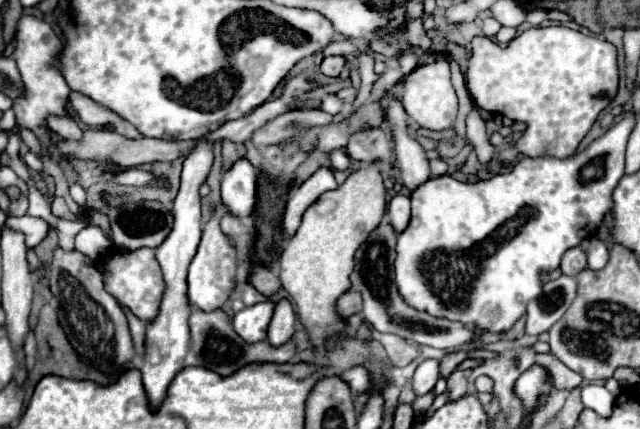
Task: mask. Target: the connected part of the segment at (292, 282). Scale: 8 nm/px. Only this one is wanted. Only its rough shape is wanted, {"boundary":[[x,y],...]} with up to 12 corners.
{"boundary":[[379,160],[305,210],[281,284],[319,350],[343,330],[357,246],[385,214]]}

